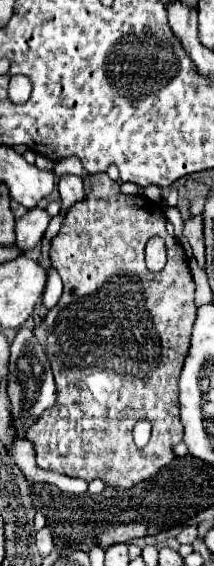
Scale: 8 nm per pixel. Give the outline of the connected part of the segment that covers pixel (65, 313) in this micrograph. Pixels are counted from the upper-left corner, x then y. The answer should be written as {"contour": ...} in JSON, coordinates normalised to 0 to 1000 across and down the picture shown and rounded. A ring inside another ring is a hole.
{"contour":[[[500,307],[407,311],[397,329],[407,329],[407,350],[388,357],[341,360],[332,371],[313,371],[304,392],[294,392],[276,413],[238,424],[238,463],[248,463],[248,473],[276,481],[276,488],[294,495],[294,505],[304,505],[294,523],[276,527],[276,534],[238,548],[220,548],[192,572],[164,576],[164,583],[154,583],[164,594],[182,597],[192,611],[210,615],[220,633],[238,633],[238,654],[248,654],[257,686],[266,686],[266,710],[210,731],[192,731],[192,739],[173,739],[173,746],[145,753],[145,760],[117,763],[117,774],[154,784],[173,823],[192,823],[201,830],[257,830],[257,834],[285,834],[285,837],[313,837],[313,841],[341,841],[341,845],[388,845],[407,852],[472,845],[519,862],[593,866],[593,862],[668,852],[678,845],[706,845],[762,823],[780,823],[808,813],[799,788],[818,788],[827,781],[855,777],[855,753],[846,753],[846,742],[836,742],[836,714],[827,714],[827,707],[836,707],[827,675],[836,675],[836,661],[846,661],[846,650],[855,650],[855,636],[864,636],[874,618],[883,618],[893,580],[902,580],[911,551],[921,551],[921,544],[902,537],[911,502],[902,502],[902,488],[893,488],[864,445],[836,435],[836,428],[808,417],[780,413],[780,406],[771,406],[780,385],[724,357],[706,357],[668,346],[556,343],[556,325],[528,322]],[[706,417],[752,417],[771,424],[771,435],[780,435],[780,466],[752,481],[696,481],[687,470],[678,470],[678,431]],[[650,739],[696,739],[706,749],[715,749],[715,767],[706,767],[706,777],[678,792],[640,792],[621,784],[612,760],[621,760],[621,753]]]}

